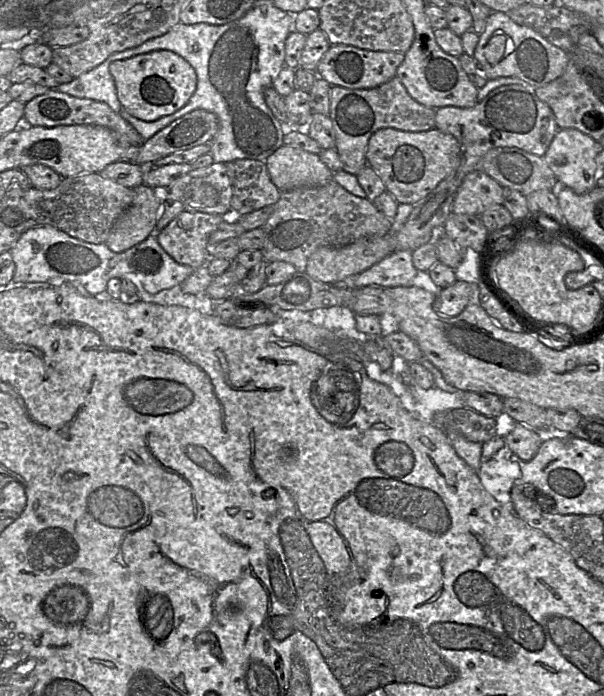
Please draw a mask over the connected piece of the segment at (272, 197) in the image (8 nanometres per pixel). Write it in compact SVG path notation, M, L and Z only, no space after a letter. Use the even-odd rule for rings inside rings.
M237 159L226 163L232 187L231 208L241 215L274 205L281 191L272 182L264 162Z

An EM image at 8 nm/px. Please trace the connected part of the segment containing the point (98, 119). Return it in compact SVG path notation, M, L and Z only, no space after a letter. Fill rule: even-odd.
M50 89L49 92L37 96L26 103L24 118L32 126L56 127L61 125L83 124L103 126L124 136L131 146L141 147L145 141L129 122L123 119L120 114L113 111L106 103L74 97L60 92L57 89Z

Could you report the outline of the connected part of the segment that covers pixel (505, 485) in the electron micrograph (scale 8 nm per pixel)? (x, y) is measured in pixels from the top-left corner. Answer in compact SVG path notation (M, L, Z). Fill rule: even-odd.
M505 444L493 457L481 461L478 475L483 487L502 505L513 510L511 489L521 477L519 465L511 461L513 452Z

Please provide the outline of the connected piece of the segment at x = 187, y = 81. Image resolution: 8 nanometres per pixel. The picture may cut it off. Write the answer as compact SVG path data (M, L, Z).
M157 50L113 61L109 70L122 107L132 116L148 122L173 114L182 108L195 93L198 83L194 67L170 50Z

